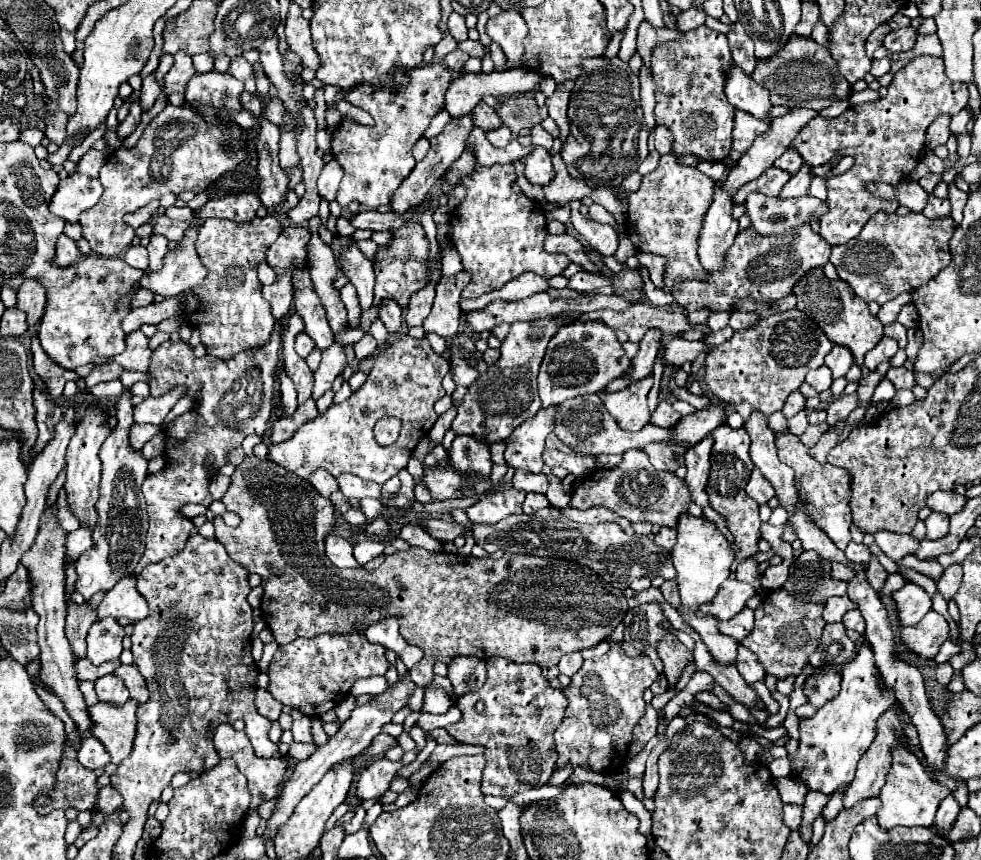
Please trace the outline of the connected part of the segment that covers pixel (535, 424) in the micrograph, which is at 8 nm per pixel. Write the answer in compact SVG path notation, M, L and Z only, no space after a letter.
M557 407L539 409L531 419L523 421L511 437L505 441L505 461L515 469L523 469L529 473L543 471L543 451L545 439L555 429L555 411Z

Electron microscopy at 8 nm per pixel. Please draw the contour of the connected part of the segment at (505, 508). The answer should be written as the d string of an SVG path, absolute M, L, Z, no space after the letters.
M517 489L497 491L493 495L483 495L465 513L469 515L469 519L473 523L495 525L509 515L521 515L523 513L523 509L521 509L523 499L525 499L525 491L517 491Z

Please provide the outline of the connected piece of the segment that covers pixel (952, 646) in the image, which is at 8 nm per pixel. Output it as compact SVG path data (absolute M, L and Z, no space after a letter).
M959 633L958 640L953 640L952 638L948 638L943 645L941 645L938 654L934 658L934 661L937 664L947 662L949 658L955 654L962 652L960 646L958 644L963 641L961 635Z

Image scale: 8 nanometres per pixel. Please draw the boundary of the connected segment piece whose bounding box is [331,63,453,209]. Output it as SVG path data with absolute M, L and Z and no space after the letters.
M443 63L421 65L411 71L409 85L391 87L355 87L347 93L347 101L373 115L375 125L363 127L351 119L343 119L333 133L331 153L345 169L345 177L339 185L337 203L345 209L351 201L357 201L369 209L377 209L391 201L393 191L407 179L415 167L411 155L413 145L423 137L431 123L431 117L443 109L445 91L449 89L453 75Z

